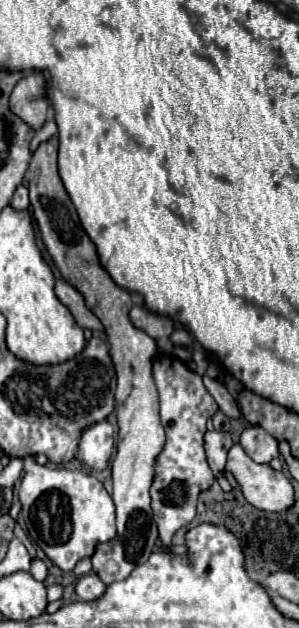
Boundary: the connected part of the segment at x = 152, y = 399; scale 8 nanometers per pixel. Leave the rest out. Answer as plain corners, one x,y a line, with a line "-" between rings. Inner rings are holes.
57,136
49,138
47,142
41,142
39,148
33,152
33,158
31,158
31,164
29,164
29,170
25,174
27,182
29,182
29,198
31,198
31,206
33,206
33,216
37,220
37,226
39,226
39,232
41,232
41,238
47,246
47,252
51,254
53,262
57,264
61,276
71,284
75,286
83,296
85,296
85,302
89,306
89,310
93,314
99,316
99,320
103,322
105,326
105,334
109,338
109,348
111,348
111,358
113,358
113,366
115,366
115,372
117,372
117,392
115,392
115,400
117,400
117,420
119,420
119,436
117,436
117,454
111,462
111,480
113,480
113,502
115,502
115,508
117,508
117,536
101,546
97,546
95,554
91,556
91,562
93,562
93,572
105,582
105,584
111,584
115,580
125,580
131,570
139,564
143,564
149,554
153,552
153,546
157,544
157,526
153,526
153,510
149,506
149,486
153,482
153,466
155,466
155,460
157,460
157,454
161,454
163,446
165,446
165,428
161,426
161,420
159,420
159,396
157,396
157,388
153,388
153,376
151,376
151,364
153,364
153,358
157,356
157,342
145,334
143,330
135,328
129,320
129,310
133,306
131,302
131,294
117,286
113,282
113,278
109,276
109,272
101,266
99,262
99,256
95,252
95,244
89,240
89,236
85,234
85,230
81,228
81,222
77,218
77,212
75,212
75,206
69,198
69,194
65,192
65,186
57,174
-
109,562
117,562
119,570
109,574
105,572
105,566

